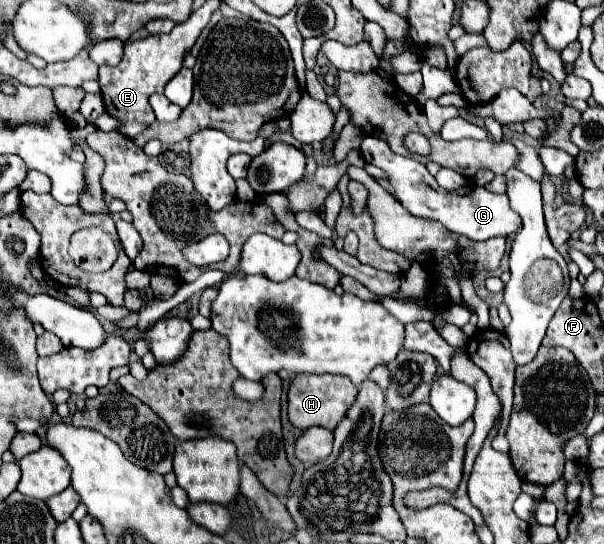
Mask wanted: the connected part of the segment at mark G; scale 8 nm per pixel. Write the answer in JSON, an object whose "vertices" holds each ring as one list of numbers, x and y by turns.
{"vertices":[[367,135,361,143,361,155,367,163,381,167,389,173,389,183,395,191,395,199,407,207,407,211,415,217,425,217,443,223,449,231,465,235,473,241,487,241,491,237,509,237,517,233,521,217,509,207,507,195,491,193,485,187,469,187,467,193,445,191,437,185,435,177,429,175,423,163,413,157,403,157,391,151,391,147,381,137]]}

